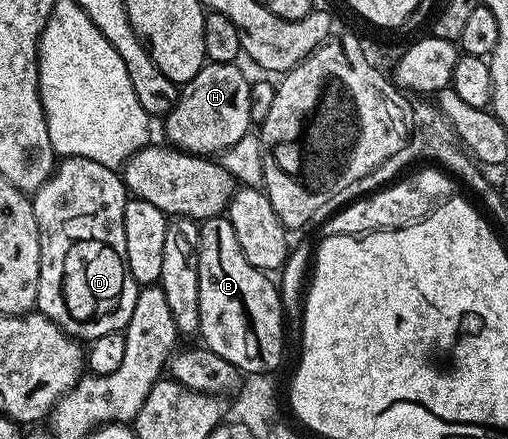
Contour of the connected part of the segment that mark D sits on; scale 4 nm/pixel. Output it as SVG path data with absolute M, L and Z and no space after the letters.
M62 157L53 175L32 195L35 220L39 224L39 248L43 251L36 309L78 340L124 331L137 303L139 287L127 264L127 240L123 232L127 191L122 175L113 169L112 165L104 166L95 160Z

